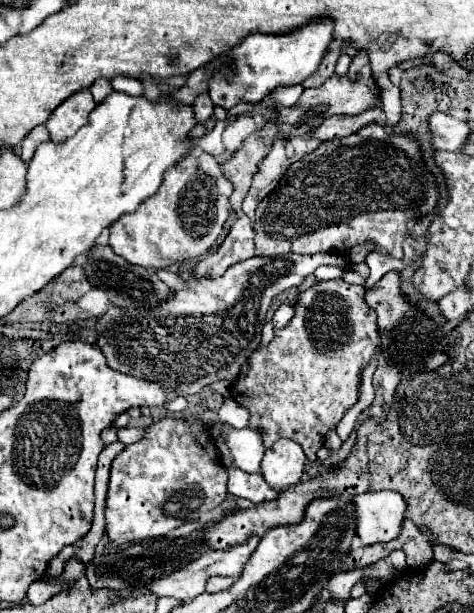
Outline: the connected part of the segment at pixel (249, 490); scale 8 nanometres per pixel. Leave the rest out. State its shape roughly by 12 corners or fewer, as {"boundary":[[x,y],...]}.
{"boundary":[[229,469],[229,493],[253,503],[279,497],[261,473]]}

